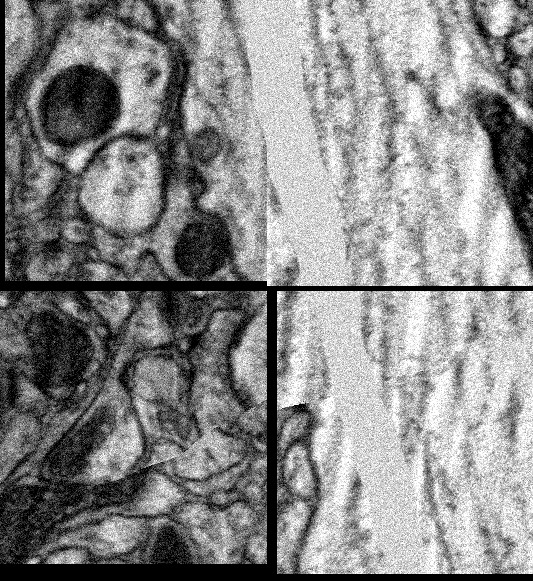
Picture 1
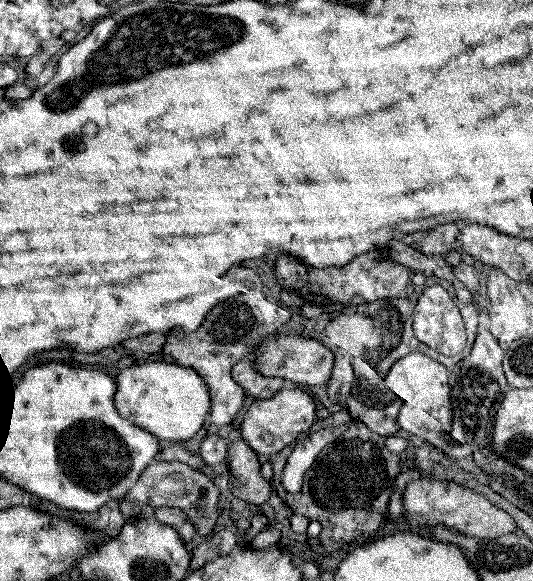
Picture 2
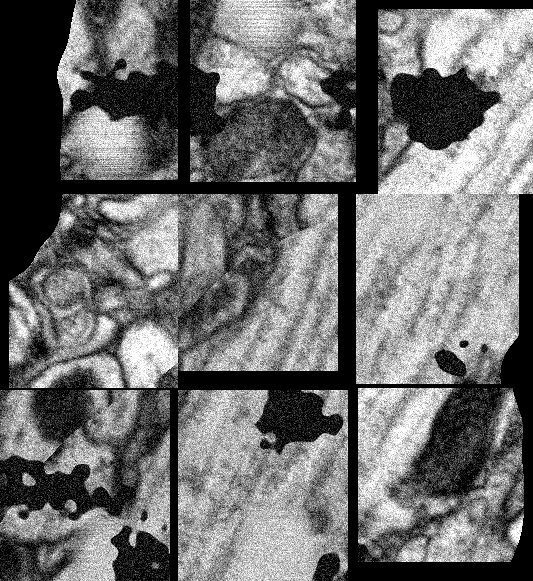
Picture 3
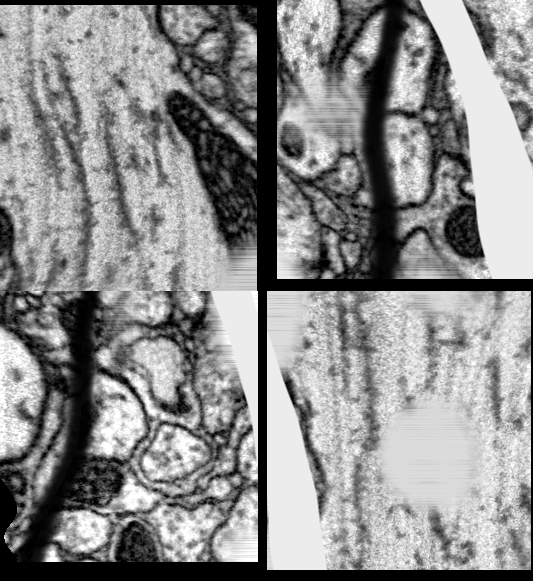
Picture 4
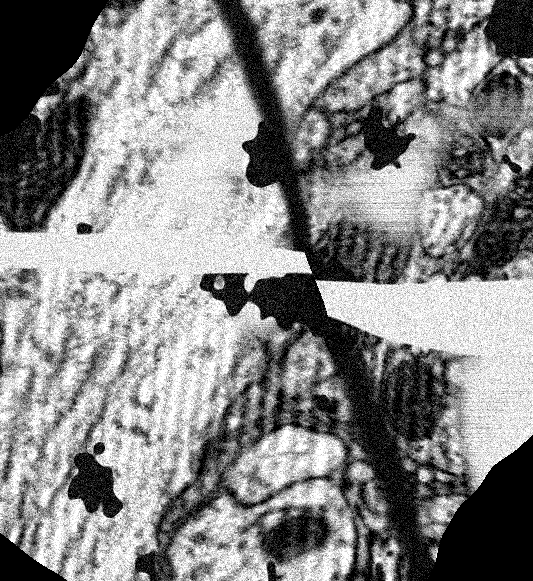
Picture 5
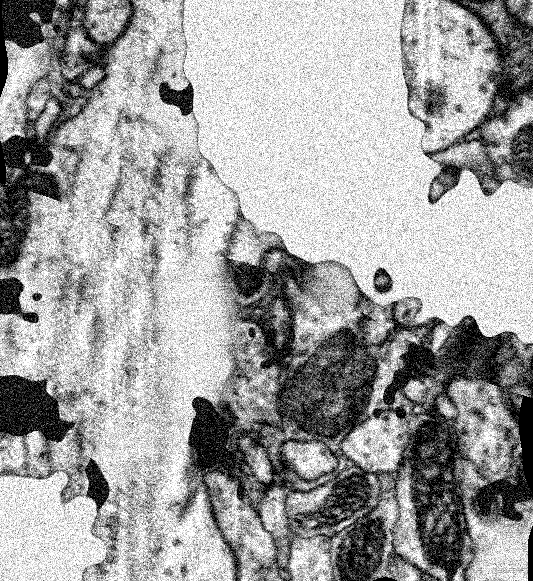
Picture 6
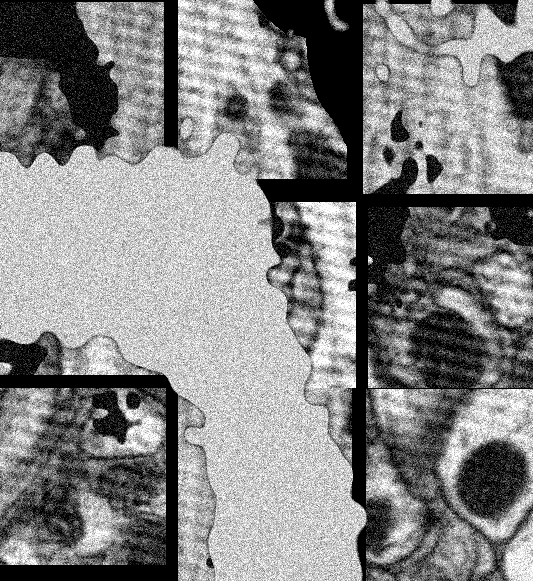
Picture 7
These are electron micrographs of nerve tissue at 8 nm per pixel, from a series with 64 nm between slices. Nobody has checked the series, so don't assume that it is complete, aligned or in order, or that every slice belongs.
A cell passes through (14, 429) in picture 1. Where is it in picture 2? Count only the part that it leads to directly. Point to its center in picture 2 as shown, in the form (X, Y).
(427, 501)

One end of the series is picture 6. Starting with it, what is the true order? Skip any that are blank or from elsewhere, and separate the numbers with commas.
6, 5, 3, 7, 2, 4, 1

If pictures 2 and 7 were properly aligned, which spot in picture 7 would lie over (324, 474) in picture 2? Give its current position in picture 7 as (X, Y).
(454, 331)

